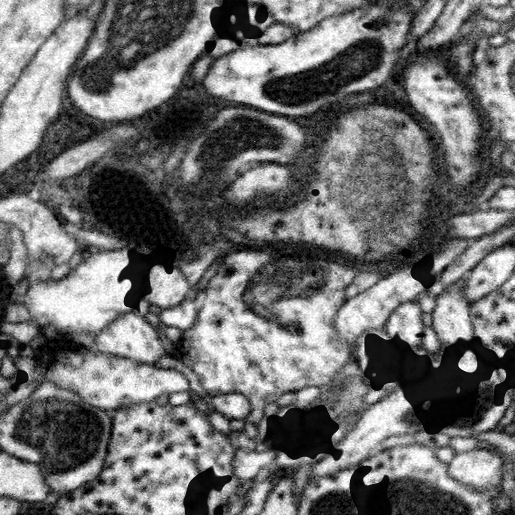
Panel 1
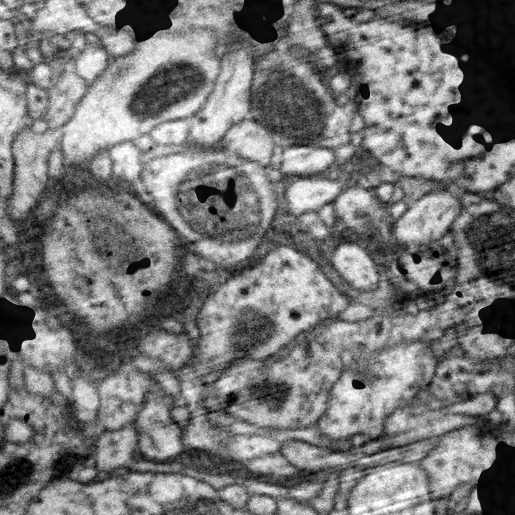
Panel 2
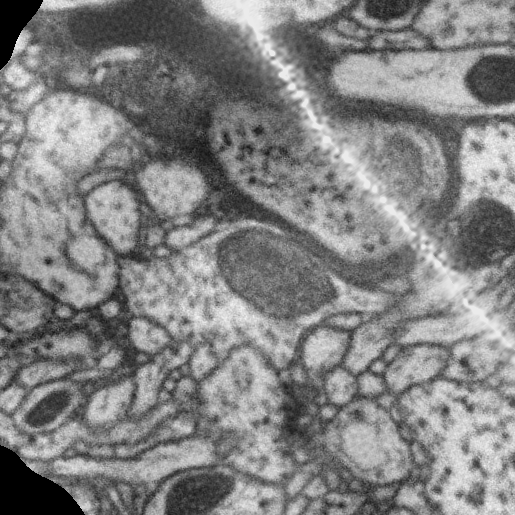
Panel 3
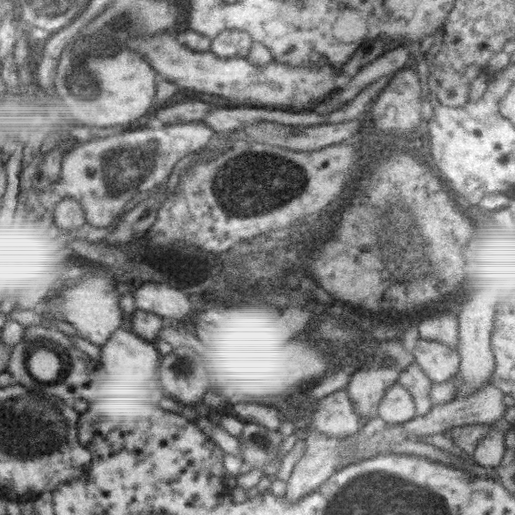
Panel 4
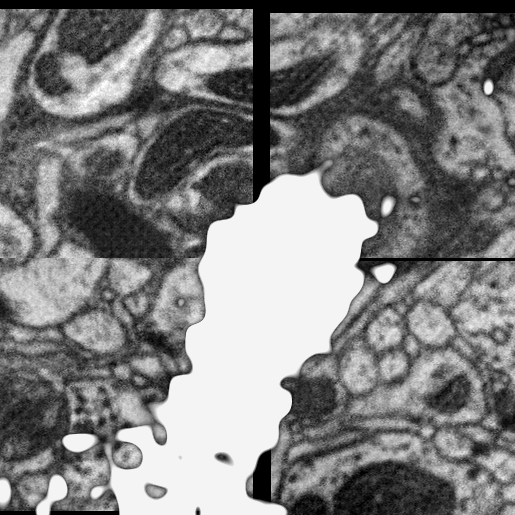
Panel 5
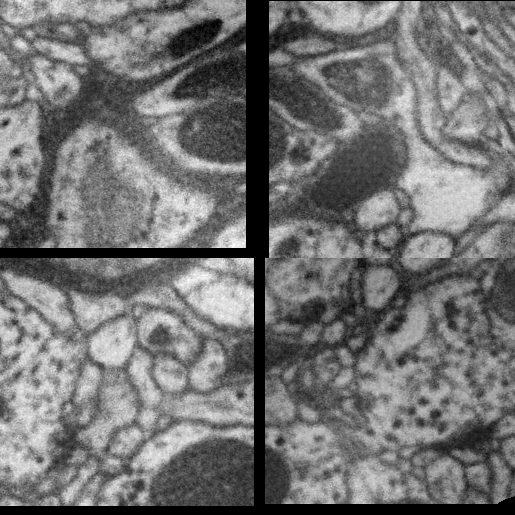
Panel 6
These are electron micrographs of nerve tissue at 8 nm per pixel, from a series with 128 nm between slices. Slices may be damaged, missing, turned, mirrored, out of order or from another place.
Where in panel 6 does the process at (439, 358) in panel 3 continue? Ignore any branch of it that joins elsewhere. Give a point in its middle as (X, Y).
(112, 345)

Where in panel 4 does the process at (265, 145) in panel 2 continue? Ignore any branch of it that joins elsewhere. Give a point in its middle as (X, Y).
(334, 416)

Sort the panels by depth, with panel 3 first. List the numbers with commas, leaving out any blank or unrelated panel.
3, 1, 5, 6, 4, 2

